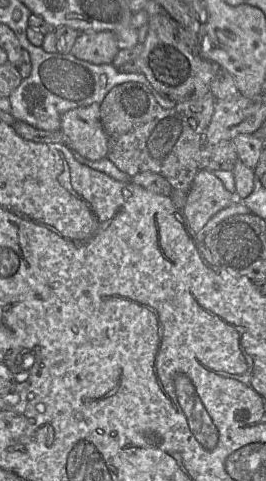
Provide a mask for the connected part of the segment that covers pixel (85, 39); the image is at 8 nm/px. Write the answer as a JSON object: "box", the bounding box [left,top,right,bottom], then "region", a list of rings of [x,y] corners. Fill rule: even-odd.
{"box":[70,31,117,64],"region":[[[111,31],[79,33],[70,54],[92,64],[111,64],[117,55],[116,35]]]}

